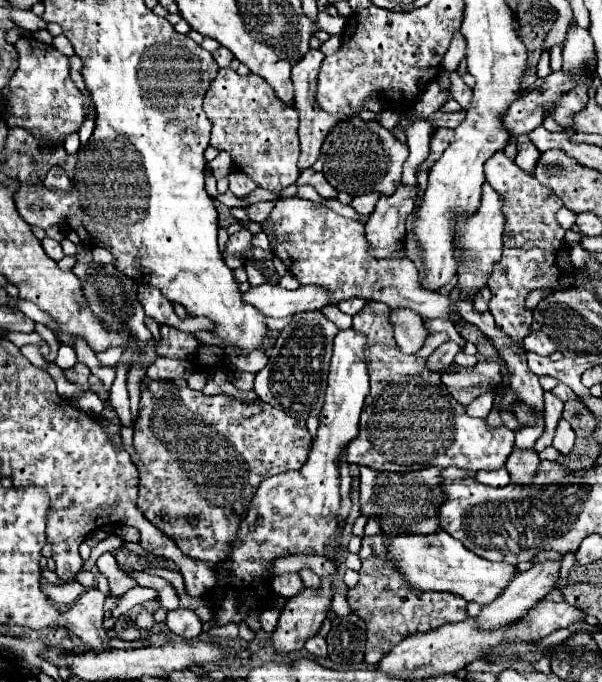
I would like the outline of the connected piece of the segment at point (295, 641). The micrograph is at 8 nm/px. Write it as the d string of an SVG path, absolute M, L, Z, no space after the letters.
M324 575L320 577L320 587L318 589L310 589L304 587L296 597L290 597L286 607L280 613L280 619L276 623L276 629L272 633L272 641L276 651L280 653L288 653L288 651L296 651L304 647L304 641L308 637L312 637L312 633L318 633L322 621L328 615L330 603L332 603L332 585L334 585L334 575Z

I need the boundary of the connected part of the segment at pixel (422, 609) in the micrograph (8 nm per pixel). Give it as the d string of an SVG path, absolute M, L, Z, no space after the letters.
M382 533L374 537L362 539L360 559L362 569L360 581L356 587L348 589L348 605L350 609L366 621L366 663L380 663L384 655L388 655L402 639L416 633L426 633L438 629L446 623L456 623L468 617L466 605L468 601L454 593L438 593L438 591L420 591L414 589L406 577L388 561L388 545Z

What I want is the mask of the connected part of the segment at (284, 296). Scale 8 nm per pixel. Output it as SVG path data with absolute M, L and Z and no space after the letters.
M258 285L244 293L244 299L266 317L290 317L298 311L324 309L330 305L330 297L332 291L320 285L300 285L296 291L282 289L280 285Z

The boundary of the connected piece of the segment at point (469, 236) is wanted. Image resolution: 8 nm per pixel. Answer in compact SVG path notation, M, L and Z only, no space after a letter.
M484 183L482 187L482 203L478 211L460 221L460 247L464 249L464 259L458 267L458 283L462 287L462 299L472 301L474 295L486 285L488 275L492 273L492 265L502 257L502 231L504 231L504 215L502 215L502 201L500 195L492 189L492 185Z

